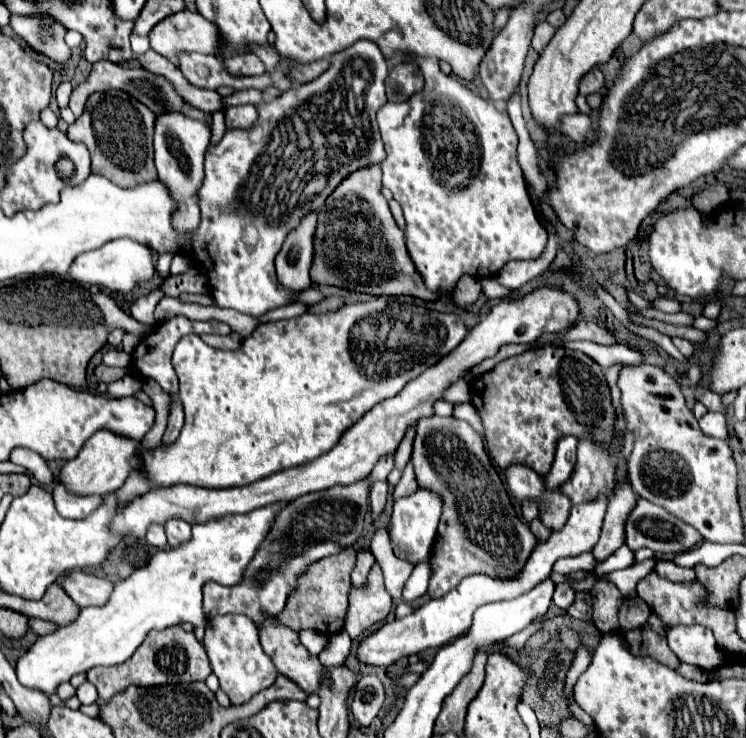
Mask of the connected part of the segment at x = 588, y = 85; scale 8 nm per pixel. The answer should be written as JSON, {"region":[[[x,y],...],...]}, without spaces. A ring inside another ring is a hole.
{"region":[[[596,68],[594,72],[588,72],[588,76],[584,76],[580,80],[580,86],[578,86],[578,92],[582,96],[588,96],[588,94],[594,94],[594,92],[600,92],[604,88],[604,76],[602,72]]]}

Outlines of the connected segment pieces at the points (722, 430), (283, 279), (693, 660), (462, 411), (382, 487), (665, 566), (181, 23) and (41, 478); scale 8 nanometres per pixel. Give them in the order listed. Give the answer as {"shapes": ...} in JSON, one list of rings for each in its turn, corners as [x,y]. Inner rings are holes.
{"shapes":[[[[708,412],[706,416],[700,418],[700,430],[704,430],[704,434],[712,436],[712,438],[728,438],[728,428],[726,428],[726,418],[720,412]]],[[[308,214],[302,224],[288,234],[280,254],[276,256],[276,276],[280,276],[280,284],[288,290],[304,290],[310,282],[310,264],[312,264],[312,236],[316,230],[316,214]]],[[[700,624],[670,628],[668,644],[680,662],[700,666],[704,670],[712,670],[726,664],[726,656],[716,646],[712,630]]],[[[456,404],[456,410],[454,410],[454,416],[456,418],[462,418],[466,420],[480,436],[484,436],[484,426],[482,426],[482,420],[476,412],[476,408],[472,404]]],[[[374,482],[372,490],[370,490],[370,504],[372,504],[372,516],[374,518],[378,518],[380,512],[384,510],[386,496],[388,496],[388,484],[386,482]]],[[[660,560],[654,570],[660,572],[662,578],[668,578],[672,582],[696,582],[696,574],[692,568],[680,568],[668,560]]],[[[176,12],[158,22],[148,36],[152,50],[168,58],[176,68],[180,66],[178,54],[182,52],[220,54],[220,32],[200,12]]],[[[14,450],[12,456],[10,456],[10,462],[26,468],[40,486],[48,486],[48,484],[54,482],[52,472],[50,472],[46,460],[42,460],[40,454],[36,454],[36,452],[30,452],[30,450]]]]}

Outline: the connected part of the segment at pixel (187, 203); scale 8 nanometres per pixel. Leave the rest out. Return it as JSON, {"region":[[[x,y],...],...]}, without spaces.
{"region":[[[158,114],[154,124],[154,164],[158,178],[172,190],[172,196],[180,202],[180,210],[172,216],[176,230],[192,230],[200,224],[200,210],[196,206],[196,192],[204,178],[204,152],[210,146],[212,128],[206,122],[188,118],[184,114]]]}

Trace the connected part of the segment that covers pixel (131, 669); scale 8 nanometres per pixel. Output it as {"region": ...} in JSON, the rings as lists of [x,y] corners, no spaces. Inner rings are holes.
{"region":[[[172,626],[168,630],[148,634],[148,640],[144,640],[140,644],[140,650],[136,650],[136,654],[132,654],[132,658],[128,658],[128,662],[124,662],[120,666],[110,666],[110,668],[92,668],[92,670],[88,670],[86,680],[96,686],[100,700],[106,702],[114,694],[118,694],[120,690],[128,688],[130,684],[134,684],[134,686],[156,686],[156,684],[172,684],[172,682],[198,682],[198,680],[204,682],[210,674],[212,674],[212,668],[210,668],[208,656],[204,652],[202,644],[196,640],[196,636],[192,632],[184,632],[180,626]]]}

